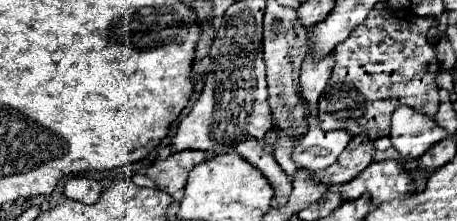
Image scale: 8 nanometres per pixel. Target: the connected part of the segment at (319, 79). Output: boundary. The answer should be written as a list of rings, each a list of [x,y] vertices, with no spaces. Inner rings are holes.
[[[326,55],[320,61],[304,61],[302,75],[300,75],[300,95],[306,101],[306,109],[310,115],[318,113],[318,97],[322,95],[330,73],[334,67],[332,55]]]

